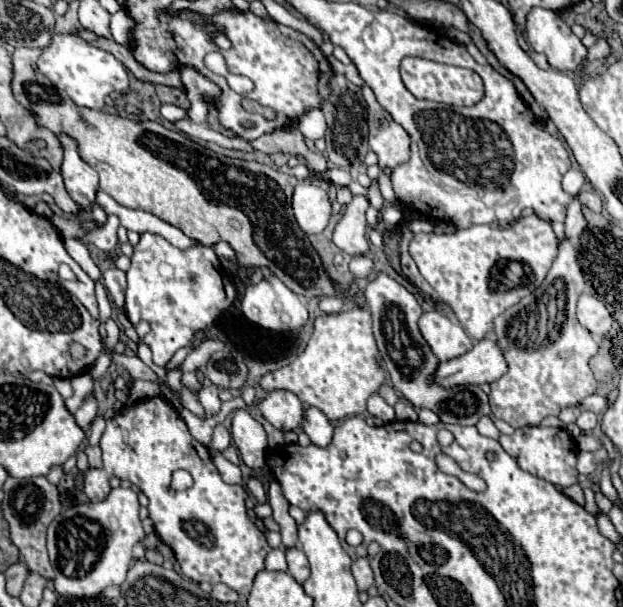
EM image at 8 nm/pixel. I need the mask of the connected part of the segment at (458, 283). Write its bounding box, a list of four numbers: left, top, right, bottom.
[409,216,559,340]

